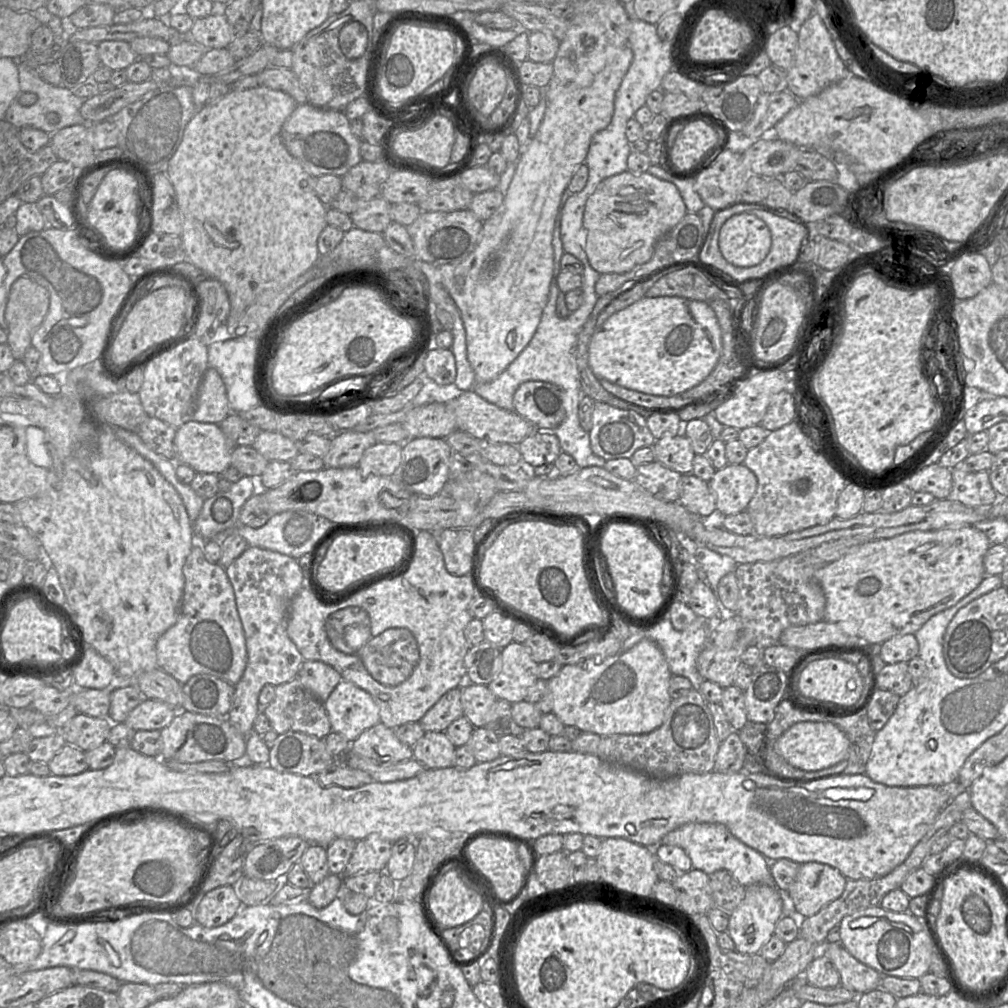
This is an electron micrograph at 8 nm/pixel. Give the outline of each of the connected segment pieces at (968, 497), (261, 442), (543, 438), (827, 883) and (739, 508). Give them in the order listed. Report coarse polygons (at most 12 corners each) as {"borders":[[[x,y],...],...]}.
{"borders":[[[951,470],[947,499],[969,507],[999,499],[989,471]],[[261,431],[252,447],[268,461],[290,461],[296,442]],[[538,431],[518,445],[523,463],[554,463],[562,452],[553,431]],[[818,862],[800,864],[787,894],[798,917],[841,896],[845,876]],[[728,463],[708,483],[717,517],[745,511],[758,487],[743,463]]]}

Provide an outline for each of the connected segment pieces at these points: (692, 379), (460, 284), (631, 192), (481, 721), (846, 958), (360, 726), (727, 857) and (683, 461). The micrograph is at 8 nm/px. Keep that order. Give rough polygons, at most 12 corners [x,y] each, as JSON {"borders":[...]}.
{"borders":[[[643,297],[597,328],[598,379],[672,397],[706,379],[706,302]],[[633,52],[548,102],[475,248],[439,266],[475,383],[549,299],[562,195]],[[648,172],[604,179],[587,199],[585,252],[600,274],[648,262],[686,213]],[[464,682],[463,716],[486,727],[496,696],[486,685]],[[824,941],[814,958],[827,957],[840,985],[861,995],[880,987],[882,975],[855,959],[842,941]],[[342,680],[324,702],[349,742],[380,723],[372,696]],[[687,823],[657,845],[744,887],[776,887],[770,862],[722,824]],[[685,423],[652,446],[655,461],[682,475],[696,455]]]}

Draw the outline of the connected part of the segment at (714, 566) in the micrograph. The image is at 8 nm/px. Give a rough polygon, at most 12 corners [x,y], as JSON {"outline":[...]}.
{"outline":[[677,534],[685,548],[704,567],[703,580],[717,597],[722,577],[738,563],[684,534]]}

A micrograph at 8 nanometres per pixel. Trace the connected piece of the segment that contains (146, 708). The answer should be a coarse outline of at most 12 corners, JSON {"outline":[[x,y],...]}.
{"outline":[[144,698],[124,723],[134,731],[161,730],[178,711]]}

